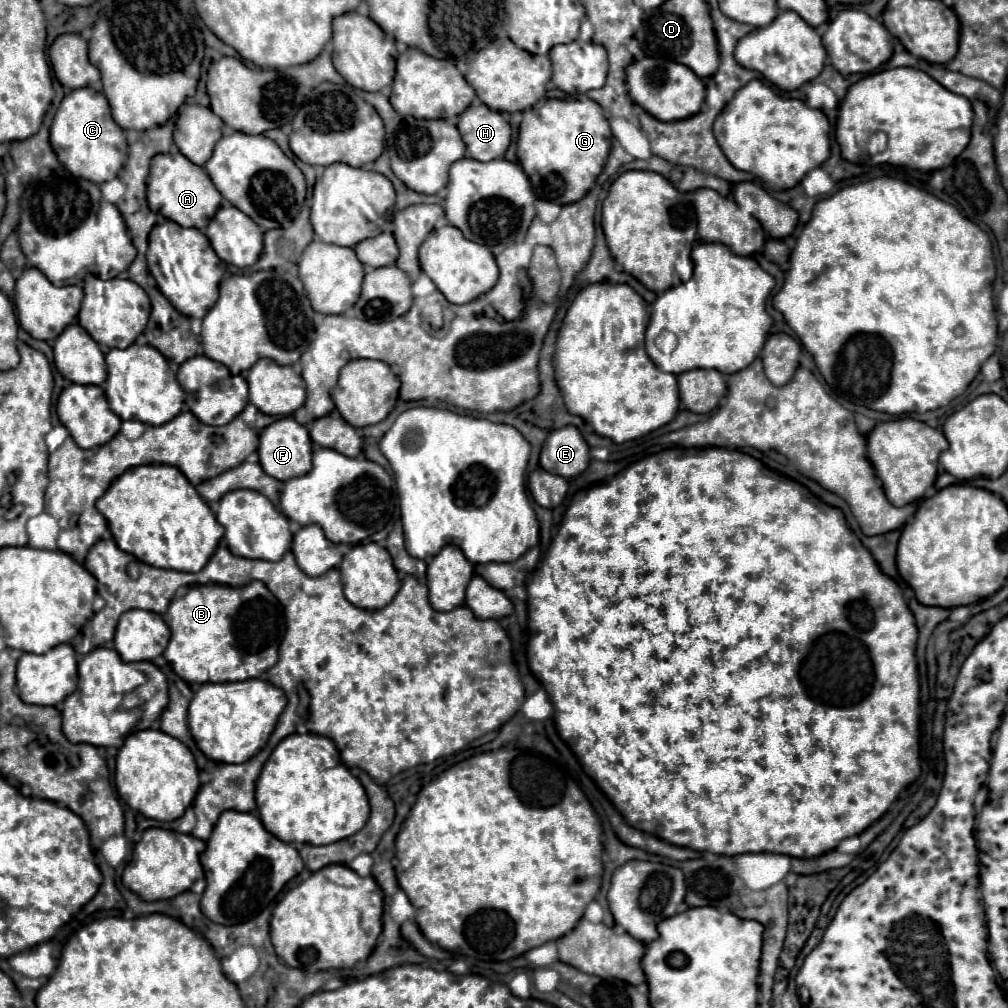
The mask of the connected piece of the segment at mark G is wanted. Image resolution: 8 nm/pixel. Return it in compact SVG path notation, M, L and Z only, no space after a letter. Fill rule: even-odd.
M547 99L523 113L517 139L517 159L529 175L539 199L569 205L579 201L595 183L611 149L611 129L603 109L591 101Z

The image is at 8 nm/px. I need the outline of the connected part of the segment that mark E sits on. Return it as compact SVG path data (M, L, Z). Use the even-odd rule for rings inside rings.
M569 425L563 429L555 429L543 443L539 465L561 477L575 477L587 469L589 463L589 447L577 427Z

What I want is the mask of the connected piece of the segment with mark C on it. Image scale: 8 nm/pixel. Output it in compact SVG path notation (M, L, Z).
M91 87L75 89L63 97L51 125L49 143L57 159L71 175L89 179L97 185L115 179L127 159L125 131L113 121L111 107L105 95Z

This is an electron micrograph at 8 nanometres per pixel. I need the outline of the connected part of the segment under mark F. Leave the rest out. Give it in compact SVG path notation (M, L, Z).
M293 417L277 419L275 423L267 425L259 435L259 463L263 471L279 481L287 481L299 475L305 475L311 469L311 439L307 427L299 425Z

